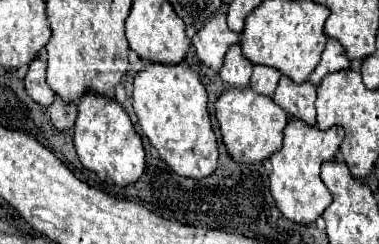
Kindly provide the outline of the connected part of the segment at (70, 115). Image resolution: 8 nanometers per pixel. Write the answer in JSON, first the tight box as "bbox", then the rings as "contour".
{"bbox":[47,98,77,132],"contour":[[[55,98],[55,102],[47,108],[53,126],[59,132],[67,132],[73,128],[75,124],[75,116],[77,116],[77,104],[65,104],[61,98]]]}

